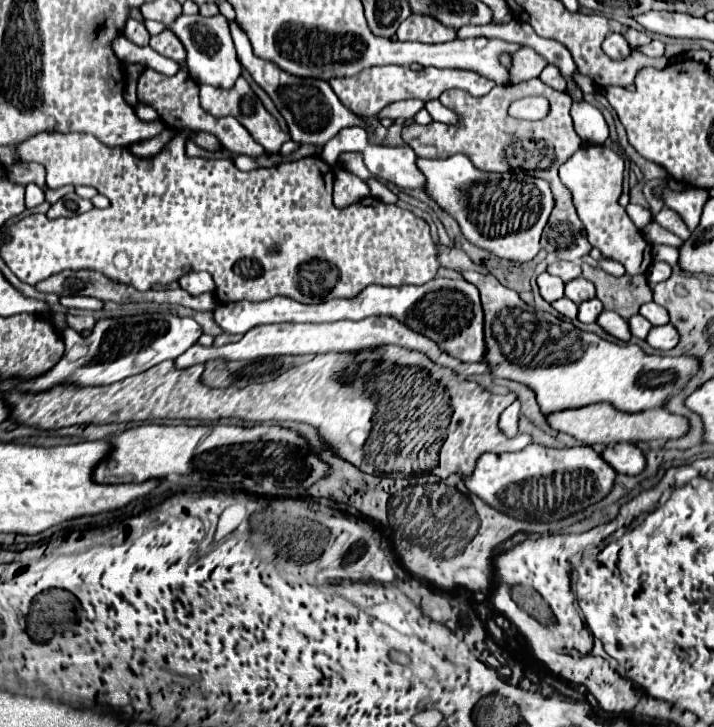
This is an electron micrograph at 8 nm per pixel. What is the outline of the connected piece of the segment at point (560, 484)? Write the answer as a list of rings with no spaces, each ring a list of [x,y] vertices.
[[[529,444],[519,452],[481,454],[473,474],[465,478],[465,486],[485,504],[507,516],[531,522],[553,522],[601,502],[613,490],[615,476],[617,472],[613,466],[607,466],[607,462],[601,460],[601,454],[591,446],[557,450]]]

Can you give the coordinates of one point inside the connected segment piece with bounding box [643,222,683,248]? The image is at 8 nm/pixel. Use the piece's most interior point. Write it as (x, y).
(656, 234)

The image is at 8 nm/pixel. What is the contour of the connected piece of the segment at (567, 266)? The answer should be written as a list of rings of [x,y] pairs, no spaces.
[[[553,262],[547,268],[547,272],[553,276],[559,276],[563,282],[569,282],[569,280],[575,280],[577,276],[581,276],[581,266],[575,262]]]

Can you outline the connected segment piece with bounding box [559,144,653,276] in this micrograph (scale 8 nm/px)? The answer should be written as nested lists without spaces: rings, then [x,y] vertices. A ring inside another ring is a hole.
[[[585,144],[559,168],[559,176],[573,194],[573,204],[585,226],[589,242],[599,248],[603,256],[619,260],[627,274],[645,274],[653,262],[651,244],[627,216],[627,210],[619,204],[623,192],[623,158],[603,144]]]

